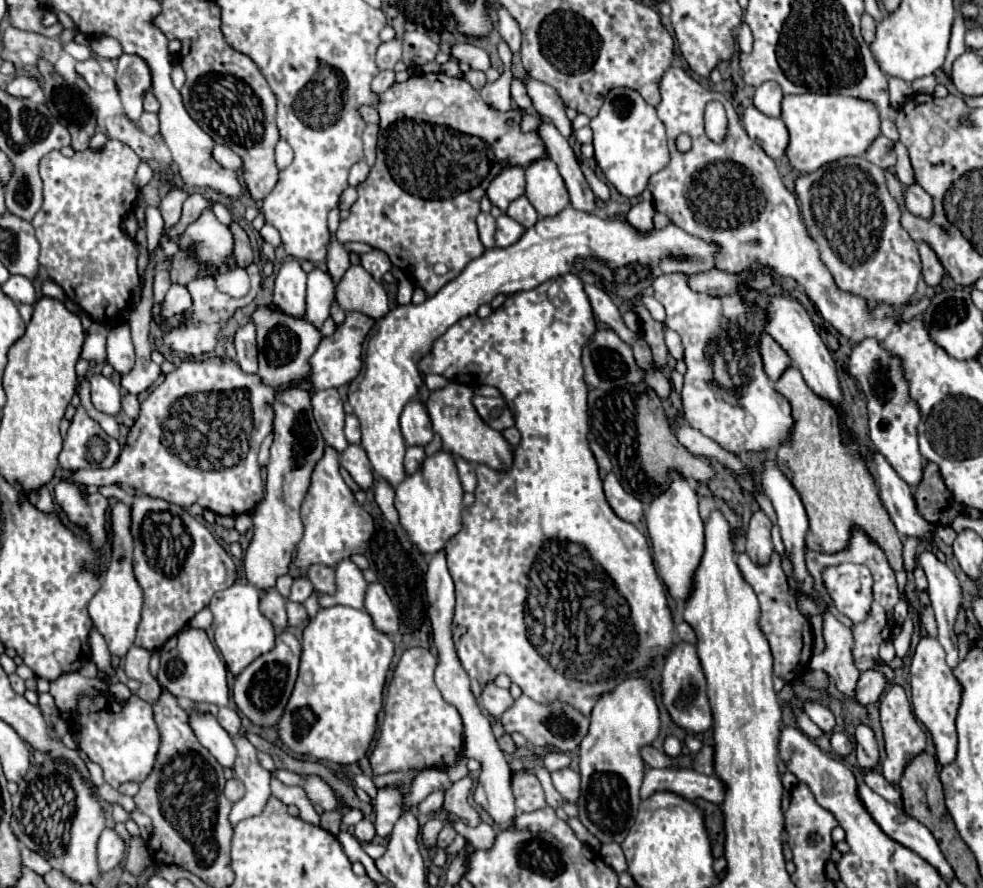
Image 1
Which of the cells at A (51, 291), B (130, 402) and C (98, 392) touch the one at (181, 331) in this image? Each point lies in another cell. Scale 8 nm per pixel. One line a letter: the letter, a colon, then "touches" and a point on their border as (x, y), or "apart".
A: apart
B: apart
C: apart

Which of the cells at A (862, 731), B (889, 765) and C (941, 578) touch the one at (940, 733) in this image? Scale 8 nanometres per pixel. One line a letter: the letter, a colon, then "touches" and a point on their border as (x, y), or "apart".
A: apart
B: touches (914, 713)
C: touches (944, 653)

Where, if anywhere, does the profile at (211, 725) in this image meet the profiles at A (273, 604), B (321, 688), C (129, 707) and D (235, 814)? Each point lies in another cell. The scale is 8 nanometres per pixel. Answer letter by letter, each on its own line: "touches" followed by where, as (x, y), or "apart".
A: apart
B: apart
C: apart
D: touches (236, 752)

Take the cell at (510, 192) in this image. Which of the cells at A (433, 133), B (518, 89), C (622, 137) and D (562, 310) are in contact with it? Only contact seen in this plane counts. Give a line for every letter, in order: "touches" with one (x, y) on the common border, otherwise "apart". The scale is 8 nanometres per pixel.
A: touches (501, 172)
B: apart
C: apart
D: apart

